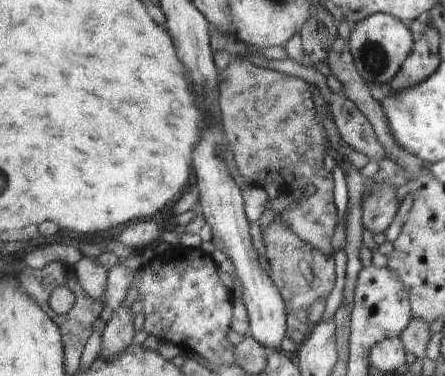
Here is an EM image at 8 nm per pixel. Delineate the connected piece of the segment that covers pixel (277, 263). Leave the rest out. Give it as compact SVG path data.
M279 216L270 222L267 230L262 233L266 258L270 269L271 282L279 289L282 299L286 302L286 336L299 347L307 336L310 336L309 308L319 300L327 298L333 290L335 282L335 260L329 254L315 250L311 244L301 240L291 228L283 224Z

